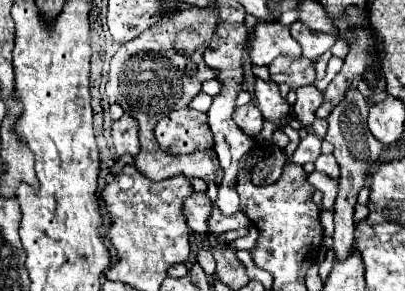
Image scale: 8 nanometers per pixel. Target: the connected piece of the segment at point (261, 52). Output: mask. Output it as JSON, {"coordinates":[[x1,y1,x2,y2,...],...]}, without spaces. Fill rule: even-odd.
{"coordinates":[[261,21,255,27,255,39,249,41,249,57,253,65,271,65,271,61,279,55,297,61,301,57,299,43,295,41,287,25,279,21,271,21,271,23]]}

